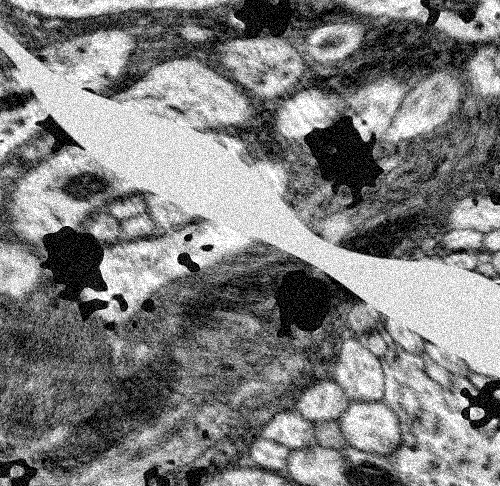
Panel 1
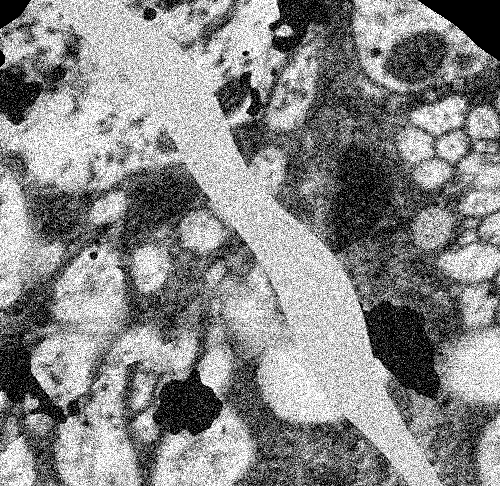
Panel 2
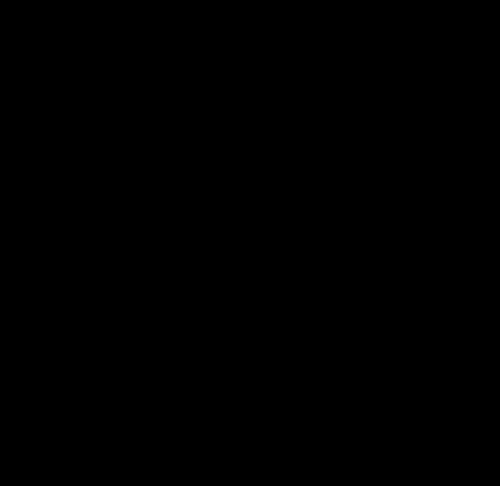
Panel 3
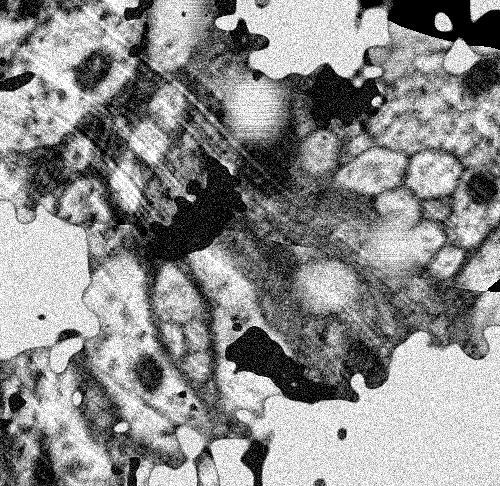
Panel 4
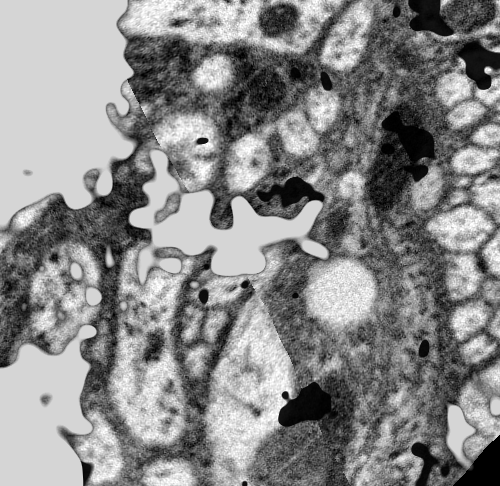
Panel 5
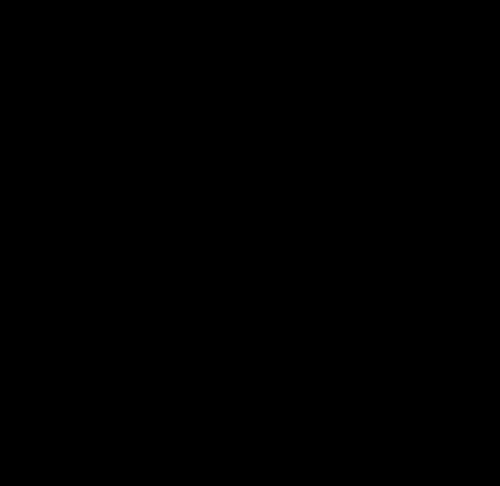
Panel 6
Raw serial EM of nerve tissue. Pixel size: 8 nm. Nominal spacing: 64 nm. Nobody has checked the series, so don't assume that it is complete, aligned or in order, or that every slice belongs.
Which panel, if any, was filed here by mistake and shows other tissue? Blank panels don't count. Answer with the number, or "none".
none

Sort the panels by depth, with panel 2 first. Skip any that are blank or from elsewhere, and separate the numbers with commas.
2, 5, 4, 1

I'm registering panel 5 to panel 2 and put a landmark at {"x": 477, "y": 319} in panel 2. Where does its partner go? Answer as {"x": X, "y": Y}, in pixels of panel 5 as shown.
{"x": 466, "y": 289}

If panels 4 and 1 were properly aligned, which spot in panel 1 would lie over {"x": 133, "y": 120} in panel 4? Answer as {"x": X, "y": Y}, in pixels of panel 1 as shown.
{"x": 394, "y": 83}

